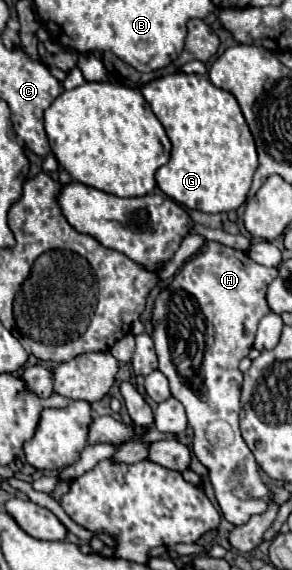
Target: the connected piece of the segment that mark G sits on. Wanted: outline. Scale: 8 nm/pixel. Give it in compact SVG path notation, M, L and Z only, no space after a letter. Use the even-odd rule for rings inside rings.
M186 72L148 82L142 96L172 142L170 160L156 172L158 188L190 210L230 212L240 208L258 168L258 156L236 98L210 84L206 76Z

